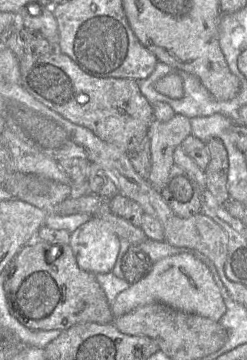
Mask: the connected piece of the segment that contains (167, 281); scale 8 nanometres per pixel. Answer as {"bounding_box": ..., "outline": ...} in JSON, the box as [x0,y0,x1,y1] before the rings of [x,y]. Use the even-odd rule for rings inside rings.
{"bounding_box":[111,252,226,321],"outline":[[[188,252],[171,255],[154,263],[143,278],[117,295],[111,310],[113,317],[118,318],[152,303],[162,303],[175,310],[197,314],[214,321],[219,321],[226,312],[220,290],[209,268]]]}

